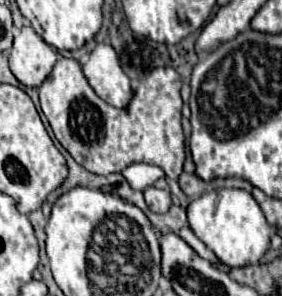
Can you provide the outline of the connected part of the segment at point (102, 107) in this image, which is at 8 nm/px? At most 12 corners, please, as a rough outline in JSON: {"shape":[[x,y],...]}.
{"shape":[[76,60],[40,86],[58,142],[108,176],[132,162],[176,180],[184,162],[174,68],[118,110]]}

